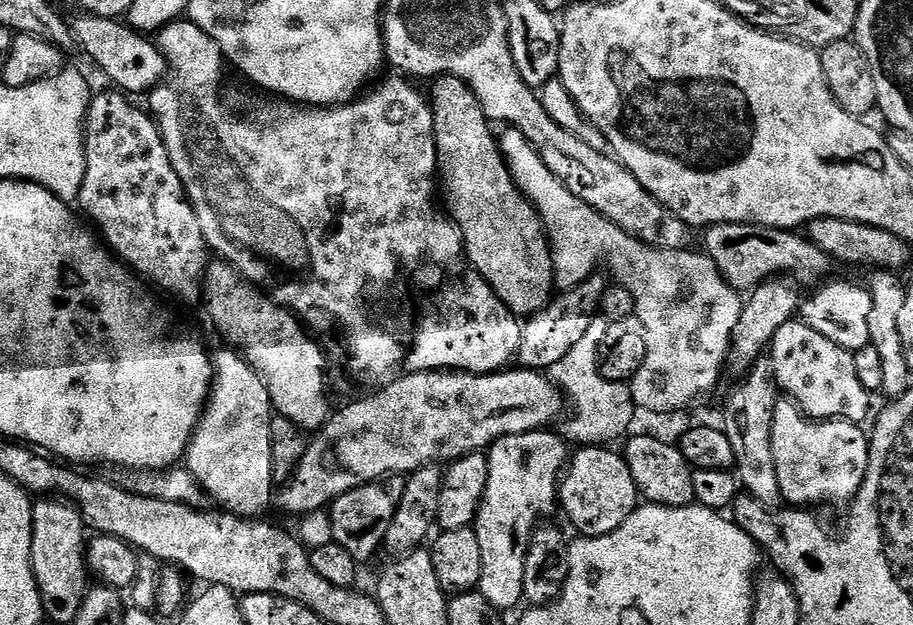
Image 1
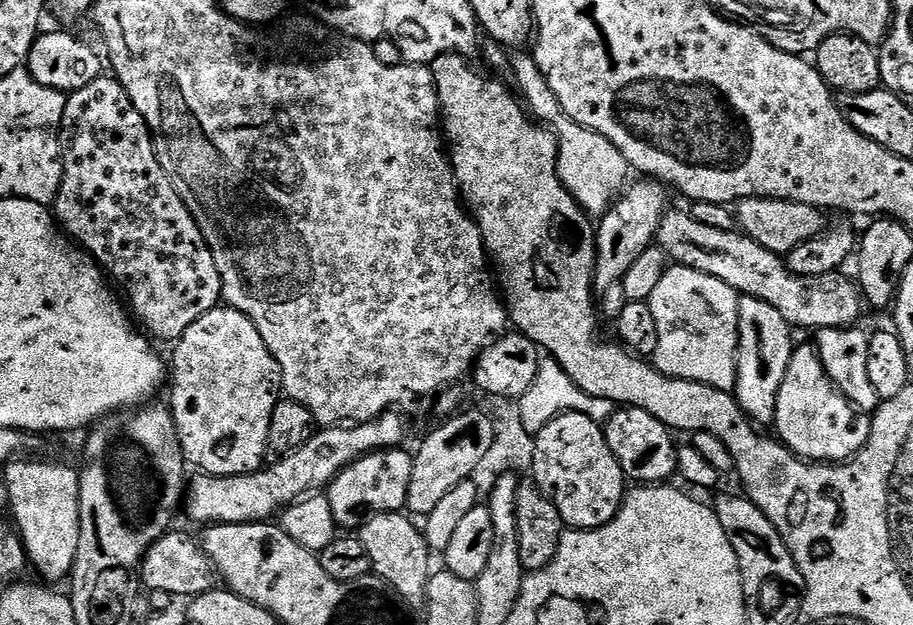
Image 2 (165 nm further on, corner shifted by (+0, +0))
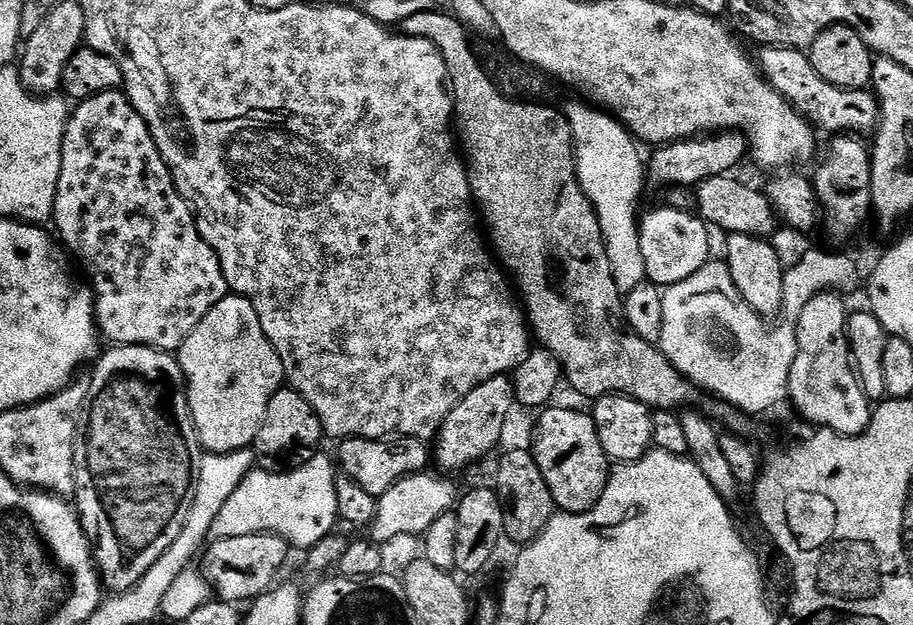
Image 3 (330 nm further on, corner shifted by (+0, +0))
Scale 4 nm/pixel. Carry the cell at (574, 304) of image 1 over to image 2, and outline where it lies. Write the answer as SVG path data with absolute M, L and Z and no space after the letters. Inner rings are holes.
M640 178L637 184L629 183L623 189L622 195L613 203L612 207L599 217L596 229L596 283L594 285L597 293L603 294L606 290L610 290L616 284L621 283L626 274L626 270L630 270L630 266L634 266L634 262L638 262L638 258L642 258L642 254L656 244L656 236L660 232L660 224L664 220L664 213L669 211L668 204L669 189L661 184L655 178Z

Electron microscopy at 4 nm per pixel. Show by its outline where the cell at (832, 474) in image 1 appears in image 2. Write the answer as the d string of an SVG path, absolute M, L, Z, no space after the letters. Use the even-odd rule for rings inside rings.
M811 343L793 347L782 390L778 390L774 432L795 456L809 462L847 462L870 438L871 419L856 409L834 386Z

